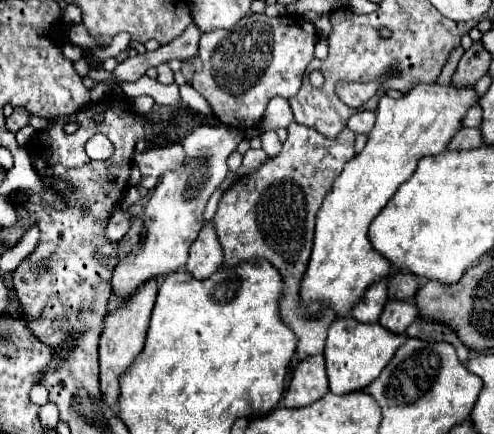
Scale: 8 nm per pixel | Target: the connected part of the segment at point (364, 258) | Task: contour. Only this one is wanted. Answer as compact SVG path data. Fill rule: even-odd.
M421 83L401 99L381 97L377 121L365 149L345 165L317 213L313 253L299 287L301 305L305 305L309 317L317 317L325 307L331 309L337 319L347 317L363 293L391 273L391 263L371 247L367 229L399 185L415 173L419 159L447 149L453 133L461 129L463 115L475 101L475 89L457 89L437 83Z

